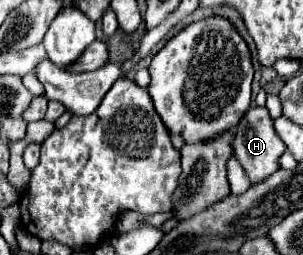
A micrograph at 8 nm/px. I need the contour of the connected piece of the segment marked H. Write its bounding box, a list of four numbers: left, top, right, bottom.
[233,106,285,182]

